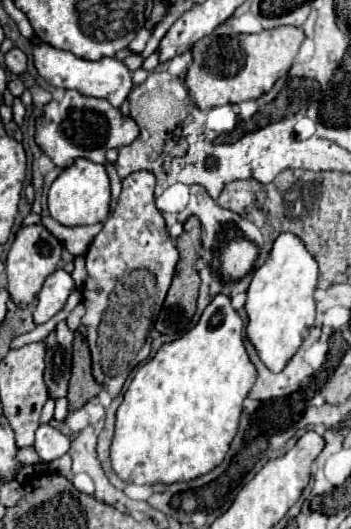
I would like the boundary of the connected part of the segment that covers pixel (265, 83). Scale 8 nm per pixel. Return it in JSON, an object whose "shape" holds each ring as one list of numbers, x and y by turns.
{"shape":[[277,27,255,35,229,33,203,37,191,49,193,63,185,79,187,91,201,109,259,99,279,77,287,75,303,39,305,33,297,27]]}

